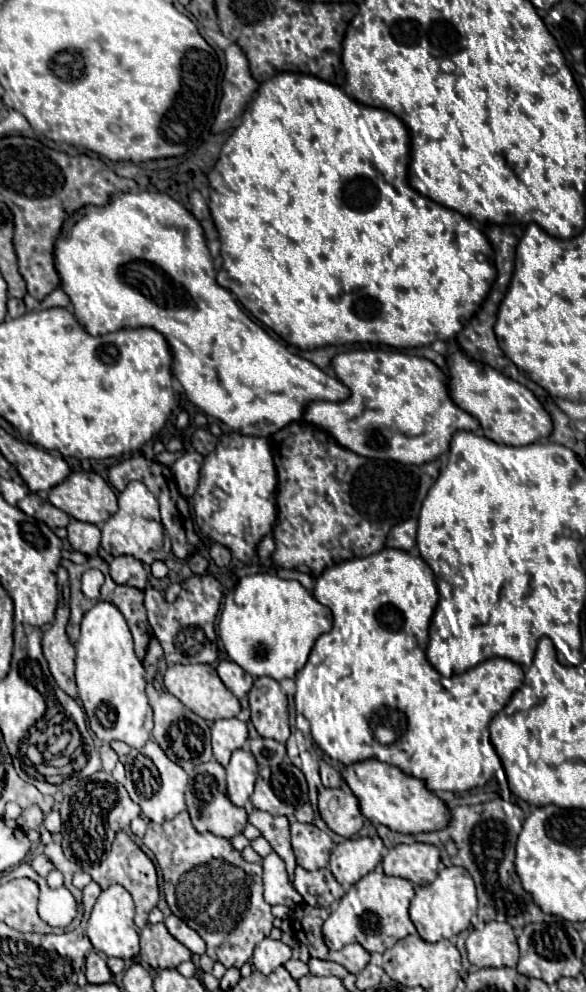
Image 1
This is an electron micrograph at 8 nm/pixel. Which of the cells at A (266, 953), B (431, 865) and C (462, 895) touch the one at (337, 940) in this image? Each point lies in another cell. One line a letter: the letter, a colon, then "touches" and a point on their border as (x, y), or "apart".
A: apart
B: touches (393, 875)
C: touches (410, 916)

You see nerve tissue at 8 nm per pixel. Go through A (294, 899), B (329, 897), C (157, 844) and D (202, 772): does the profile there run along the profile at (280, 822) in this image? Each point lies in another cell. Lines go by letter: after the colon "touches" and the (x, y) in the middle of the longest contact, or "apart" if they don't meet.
A: touches (284, 865)
B: touches (294, 873)
C: apart
D: touches (247, 815)

